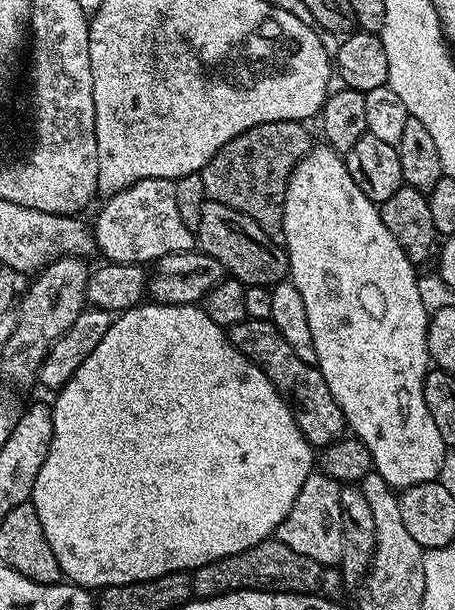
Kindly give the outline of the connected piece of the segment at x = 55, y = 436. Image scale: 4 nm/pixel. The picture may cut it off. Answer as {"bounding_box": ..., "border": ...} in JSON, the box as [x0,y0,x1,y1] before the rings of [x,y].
{"bounding_box":[30,300,314,586],"border":[[[148,300],[113,317],[110,332],[106,332],[98,348],[82,360],[82,368],[78,368],[67,384],[60,387],[55,398],[56,402],[51,403],[50,448],[34,480],[30,501],[38,512],[38,520],[42,522],[42,532],[54,550],[61,575],[78,586],[133,586],[135,582],[154,580],[170,572],[197,570],[202,564],[210,564],[210,560],[218,560],[222,556],[234,556],[234,552],[242,552],[275,535],[290,508],[294,508],[294,500],[298,500],[302,484],[306,484],[308,477],[314,473],[314,448],[306,436],[302,436],[292,415],[292,407],[277,392],[276,385],[268,379],[266,372],[262,372],[262,368],[253,364],[229,340],[225,327],[214,324],[214,320],[198,312],[195,305],[162,306],[159,302]]]}

